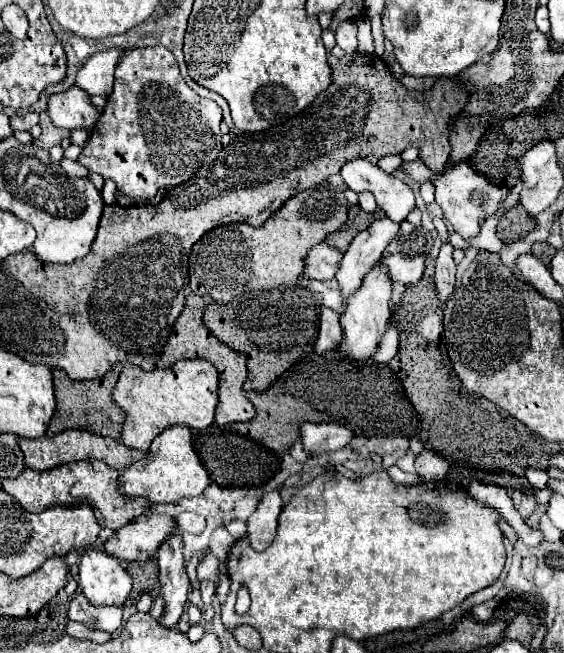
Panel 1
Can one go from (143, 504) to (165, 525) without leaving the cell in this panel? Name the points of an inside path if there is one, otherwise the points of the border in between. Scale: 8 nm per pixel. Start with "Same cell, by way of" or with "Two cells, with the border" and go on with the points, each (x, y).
Two cells, with the border (114, 532), (150, 512)

